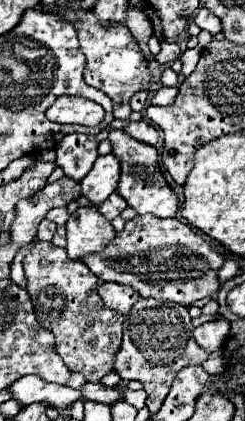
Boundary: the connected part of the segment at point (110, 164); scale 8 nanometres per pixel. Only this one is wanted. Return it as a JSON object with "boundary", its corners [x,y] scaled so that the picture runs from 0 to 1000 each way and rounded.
{"boundary":[[[457,363],[416,368],[392,378],[376,406],[327,430],[335,463],[359,468],[384,492],[400,492],[408,482],[424,482],[441,473],[449,458],[473,454],[482,420],[490,420],[482,378]]]}

